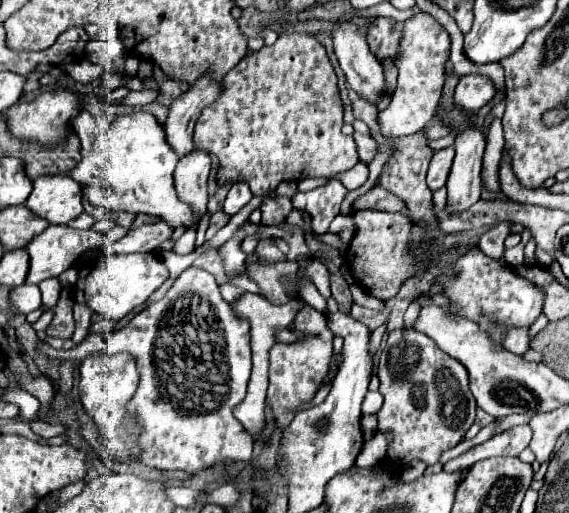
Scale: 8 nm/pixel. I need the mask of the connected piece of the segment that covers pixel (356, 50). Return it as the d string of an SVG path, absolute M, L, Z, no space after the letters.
M348 19L334 21L332 41L346 81L364 99L378 103L384 91L384 71L378 59L370 53L366 37L358 31L358 25Z

